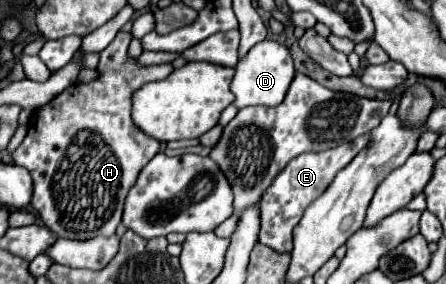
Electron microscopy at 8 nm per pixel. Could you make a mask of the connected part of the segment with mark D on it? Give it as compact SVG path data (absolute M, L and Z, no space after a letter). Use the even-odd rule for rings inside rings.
M261 41L257 43L247 55L245 59L241 59L235 67L235 77L231 81L231 91L235 95L233 105L243 109L249 105L267 105L267 107L275 107L285 99L285 93L291 85L295 77L295 67L293 67L293 59L289 55L289 49L277 41Z

